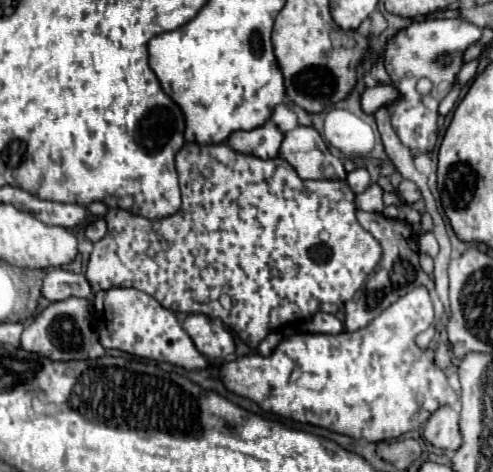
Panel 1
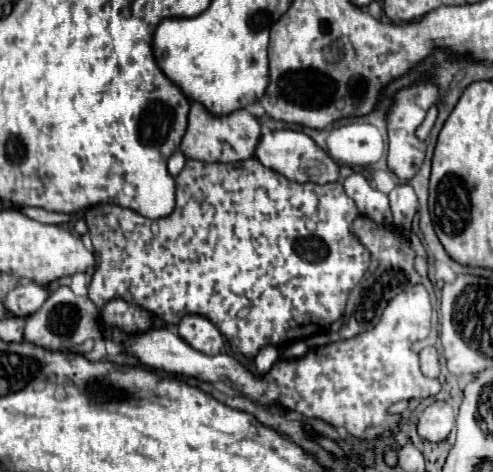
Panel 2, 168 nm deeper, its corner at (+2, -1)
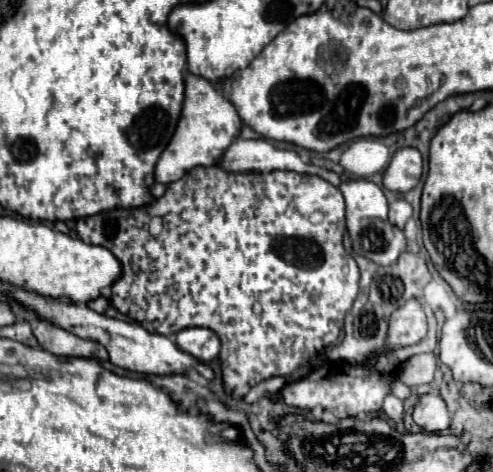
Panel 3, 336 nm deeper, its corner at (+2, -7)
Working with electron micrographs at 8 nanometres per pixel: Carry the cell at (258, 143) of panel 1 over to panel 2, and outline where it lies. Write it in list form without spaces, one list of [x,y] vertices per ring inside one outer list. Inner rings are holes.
[[[192,103],[190,117],[188,117],[188,129],[186,129],[186,135],[182,137],[180,151],[190,159],[196,157],[198,161],[220,161],[220,163],[246,161],[254,157],[260,137],[262,137],[262,129],[260,129],[258,119],[252,117],[246,109],[240,109],[224,117],[214,117],[200,103]]]

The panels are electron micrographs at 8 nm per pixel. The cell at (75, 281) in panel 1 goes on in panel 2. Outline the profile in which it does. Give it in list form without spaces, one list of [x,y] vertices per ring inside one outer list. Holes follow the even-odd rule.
[[[26,281],[24,285],[18,285],[16,289],[12,289],[6,297],[6,307],[10,313],[18,315],[18,317],[26,317],[32,315],[34,311],[38,311],[42,307],[42,303],[48,299],[48,287],[40,285],[36,281]]]

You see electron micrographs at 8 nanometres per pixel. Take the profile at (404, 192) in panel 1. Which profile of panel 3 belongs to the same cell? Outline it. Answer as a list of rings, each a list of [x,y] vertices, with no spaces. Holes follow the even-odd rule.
[[[396,199],[396,201],[390,203],[388,219],[390,219],[390,223],[392,223],[394,227],[404,229],[406,221],[410,219],[410,215],[412,215],[412,207],[410,207],[410,203],[406,203],[404,199]]]

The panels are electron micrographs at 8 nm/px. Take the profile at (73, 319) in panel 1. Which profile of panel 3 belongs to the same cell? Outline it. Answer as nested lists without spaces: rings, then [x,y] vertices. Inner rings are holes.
[[[40,321],[38,327],[34,329],[34,335],[38,343],[54,353],[54,355],[64,355],[64,357],[88,357],[88,359],[98,359],[98,361],[108,361],[108,353],[102,345],[96,341],[80,339],[70,331],[58,329],[48,321]]]

